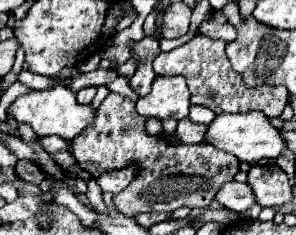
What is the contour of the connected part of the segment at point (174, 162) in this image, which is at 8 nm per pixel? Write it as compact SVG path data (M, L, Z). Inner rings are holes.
M110 93L102 105L96 111L96 121L84 129L84 133L80 133L76 137L76 141L72 141L72 155L78 163L80 169L88 171L92 177L100 177L102 171L114 171L120 169L124 165L128 165L132 159L140 161L140 173L134 177L134 181L120 191L118 195L112 197L114 207L118 213L126 215L126 217L134 217L134 213L152 213L152 211L176 211L182 205L190 205L190 207L208 207L214 201L216 191L226 183L232 181L234 175L238 173L238 159L232 157L230 153L218 151L208 143L198 143L198 145L184 145L184 143L168 143L164 137L152 137L144 131L142 127L142 115L136 113L134 103L128 97L122 97L118 93Z

